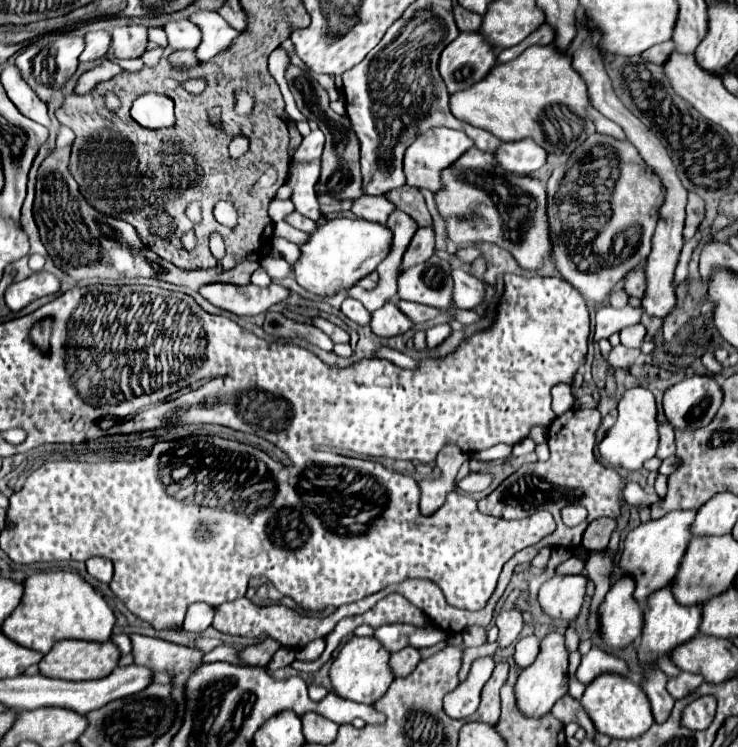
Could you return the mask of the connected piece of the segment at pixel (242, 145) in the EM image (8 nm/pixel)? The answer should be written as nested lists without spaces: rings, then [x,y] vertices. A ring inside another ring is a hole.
[[[236,136],[229,144],[229,154],[232,158],[239,158],[241,155],[247,152],[249,149],[249,140],[243,136]]]

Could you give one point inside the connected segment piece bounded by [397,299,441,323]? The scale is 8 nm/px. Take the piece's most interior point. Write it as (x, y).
(418, 313)

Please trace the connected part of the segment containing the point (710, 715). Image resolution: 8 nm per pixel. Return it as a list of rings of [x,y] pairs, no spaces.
[[[699,697],[685,709],[681,724],[692,731],[706,729],[713,721],[716,709],[717,703],[711,697]]]

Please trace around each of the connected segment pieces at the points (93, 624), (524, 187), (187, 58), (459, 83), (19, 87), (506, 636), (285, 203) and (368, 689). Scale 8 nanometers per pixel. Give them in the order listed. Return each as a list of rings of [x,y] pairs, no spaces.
[[[49,571],[31,575],[23,581],[23,597],[15,611],[5,619],[1,631],[11,641],[39,651],[49,653],[53,643],[61,639],[85,639],[105,643],[111,637],[115,615],[105,599],[79,575],[69,571]]]
[[[471,147],[441,173],[441,183],[443,187],[433,197],[453,243],[495,243],[509,251],[527,271],[539,271],[545,261],[551,261],[553,243],[547,217],[547,187],[543,181],[509,173],[497,165],[493,153]]]
[[[177,50],[169,56],[169,61],[177,68],[189,68],[199,64],[195,52],[191,50]]]
[[[461,33],[439,57],[439,73],[449,93],[479,83],[495,65],[495,51],[479,33]]]
[[[15,63],[5,65],[3,75],[1,75],[1,83],[9,95],[9,99],[17,105],[17,109],[21,109],[21,113],[45,127],[51,127],[51,119],[49,119],[49,111],[47,111],[47,103],[43,103],[33,89],[29,89],[29,85],[25,85],[25,81],[21,81],[21,75],[17,73]]]
[[[501,611],[495,619],[497,627],[499,627],[499,645],[507,647],[509,643],[513,643],[519,635],[519,631],[523,629],[523,619],[521,613],[515,611]]]
[[[274,198],[268,207],[268,214],[273,221],[273,223],[279,223],[279,221],[284,220],[285,215],[293,212],[295,207],[291,201],[291,199],[277,199]]]
[[[351,637],[337,653],[337,657],[331,663],[329,669],[329,679],[333,685],[335,695],[355,701],[355,703],[365,703],[373,705],[385,691],[389,689],[391,681],[395,679],[389,665],[387,665],[389,653],[381,649],[381,643],[375,637]]]

